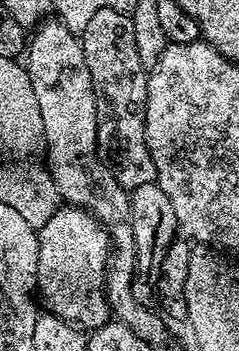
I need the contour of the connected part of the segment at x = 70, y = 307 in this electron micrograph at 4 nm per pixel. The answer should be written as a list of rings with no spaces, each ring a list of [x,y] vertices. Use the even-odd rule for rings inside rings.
[[[61,206],[50,222],[38,229],[38,274],[36,286],[43,307],[58,318],[84,330],[95,330],[110,319],[104,299],[104,269],[110,255],[105,225],[90,212],[75,206]]]

